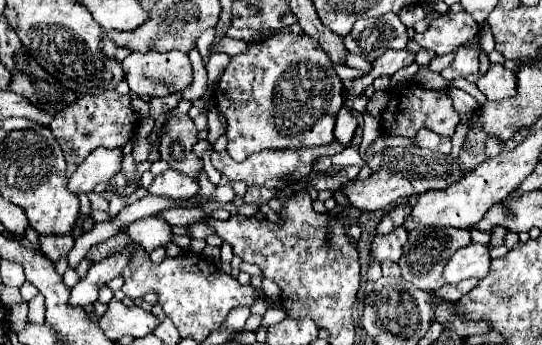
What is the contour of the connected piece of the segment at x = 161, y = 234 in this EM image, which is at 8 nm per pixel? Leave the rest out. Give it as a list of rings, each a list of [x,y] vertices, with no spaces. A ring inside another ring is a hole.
[[[162,217],[138,219],[130,223],[126,233],[130,235],[130,243],[134,243],[134,247],[142,247],[148,253],[158,247],[166,247],[174,237],[172,225],[166,223]]]

